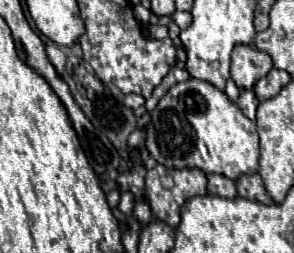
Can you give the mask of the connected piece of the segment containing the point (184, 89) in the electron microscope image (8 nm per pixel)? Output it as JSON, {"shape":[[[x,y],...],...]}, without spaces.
{"shape":[[[199,79],[173,85],[157,103],[151,113],[145,147],[167,171],[201,169],[207,175],[217,173],[231,181],[259,171],[257,125],[249,121],[223,91]]]}

